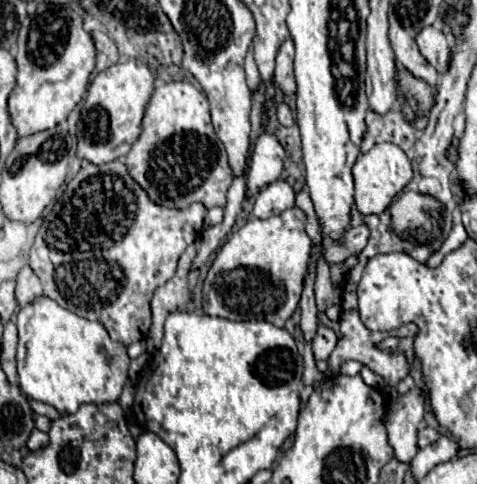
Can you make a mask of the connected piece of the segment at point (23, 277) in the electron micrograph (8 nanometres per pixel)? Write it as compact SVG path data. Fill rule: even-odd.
M24 266L18 274L18 284L16 284L16 300L20 306L26 306L30 302L34 302L36 298L42 296L42 284L38 280L38 276L32 272L30 266Z

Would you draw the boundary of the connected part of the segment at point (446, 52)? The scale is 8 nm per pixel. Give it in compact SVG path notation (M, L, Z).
M426 26L416 34L416 44L420 48L420 54L438 70L448 70L450 58L452 58L452 42L446 38L446 34L440 30L440 26Z

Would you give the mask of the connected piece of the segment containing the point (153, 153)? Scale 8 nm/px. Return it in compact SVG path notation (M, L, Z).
M168 82L154 90L142 122L142 134L128 152L124 164L130 176L148 192L150 200L168 208L186 208L192 202L202 202L206 208L226 206L226 192L234 180L224 144L216 136L210 122L208 98L190 82Z

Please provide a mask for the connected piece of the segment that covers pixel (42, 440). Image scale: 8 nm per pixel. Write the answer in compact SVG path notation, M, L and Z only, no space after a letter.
M34 430L30 440L28 440L28 448L30 450L38 450L40 446L48 446L48 434L40 432L40 430Z

